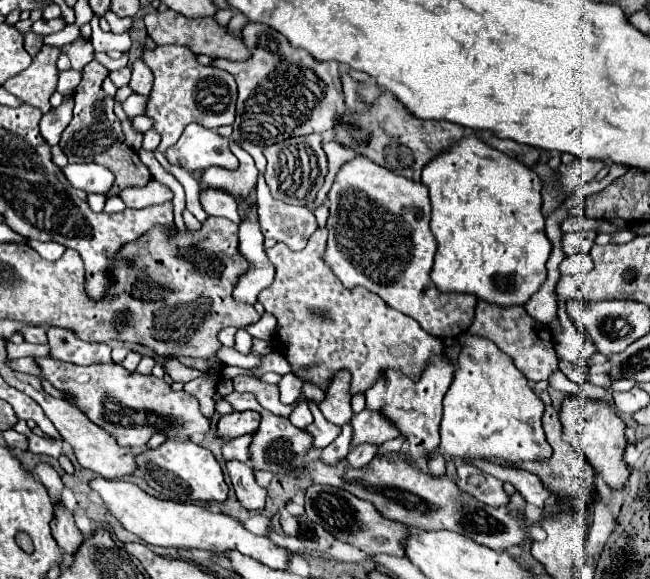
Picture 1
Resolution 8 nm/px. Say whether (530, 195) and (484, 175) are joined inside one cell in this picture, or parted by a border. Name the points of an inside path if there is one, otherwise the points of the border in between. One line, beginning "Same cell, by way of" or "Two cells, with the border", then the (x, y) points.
Same cell, by way of (507, 185)

